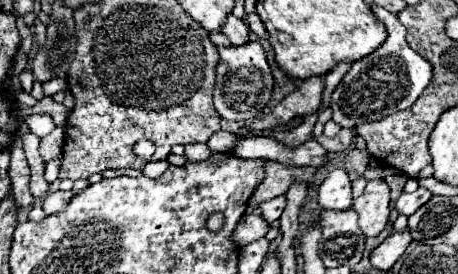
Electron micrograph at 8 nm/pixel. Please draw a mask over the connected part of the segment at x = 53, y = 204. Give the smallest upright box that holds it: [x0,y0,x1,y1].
[43,190,73,214]

